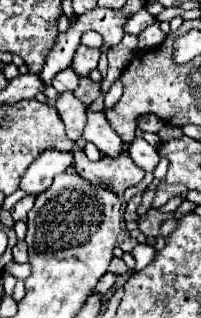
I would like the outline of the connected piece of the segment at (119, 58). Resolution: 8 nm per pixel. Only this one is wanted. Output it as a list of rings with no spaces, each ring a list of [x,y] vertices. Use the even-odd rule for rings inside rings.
[[[125,35],[123,41],[115,47],[111,47],[107,51],[107,59],[109,59],[109,69],[107,69],[107,77],[101,81],[101,91],[107,93],[109,87],[113,85],[113,81],[117,81],[121,77],[121,71],[125,69],[125,65],[131,61],[133,53],[137,51],[137,37],[135,35]]]

